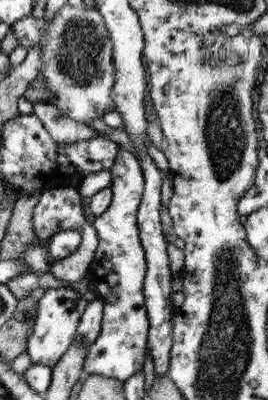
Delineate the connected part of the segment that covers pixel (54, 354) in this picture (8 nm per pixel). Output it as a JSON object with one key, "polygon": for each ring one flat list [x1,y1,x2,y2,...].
{"polygon":[[70,287,46,289,44,296,39,299,37,318,24,351,28,352,34,364,51,368,57,364,73,343,80,318,88,304,84,296]]}

